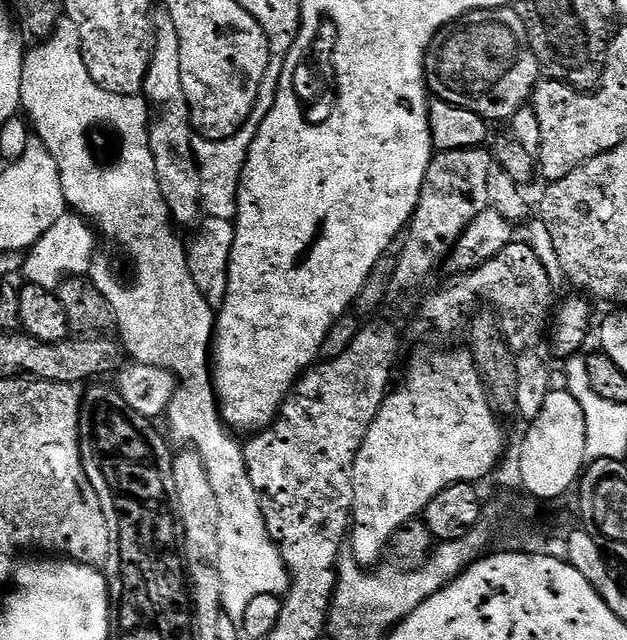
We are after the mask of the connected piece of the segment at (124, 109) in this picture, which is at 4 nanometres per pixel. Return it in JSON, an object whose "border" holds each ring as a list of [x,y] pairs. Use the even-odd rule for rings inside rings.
{"border":[[[64,16],[48,38],[42,39],[32,50],[30,47],[26,51],[21,72],[19,105],[34,137],[51,155],[59,170],[61,188],[65,192],[68,207],[79,217],[94,223],[102,237],[104,234],[105,237],[112,238],[117,245],[123,246],[124,252],[135,261],[135,279],[132,280],[131,286],[119,282],[118,276],[102,264],[92,266],[89,280],[97,288],[97,292],[101,292],[101,296],[109,300],[111,310],[115,313],[117,330],[119,326],[118,337],[126,353],[141,364],[170,370],[177,379],[175,395],[167,409],[165,423],[167,422],[168,428],[171,429],[170,441],[180,442],[178,445],[183,448],[198,450],[205,464],[205,472],[209,472],[209,484],[213,484],[213,496],[217,496],[217,508],[221,508],[219,571],[223,585],[223,612],[230,621],[232,618],[235,624],[242,623],[245,608],[249,608],[249,604],[257,596],[286,595],[291,588],[291,576],[287,573],[287,567],[283,564],[275,541],[271,539],[265,516],[261,512],[259,497],[249,480],[243,446],[235,439],[238,437],[232,433],[219,412],[211,355],[217,314],[207,303],[205,296],[201,296],[197,284],[193,284],[184,243],[179,243],[178,236],[174,234],[176,231],[169,225],[167,205],[163,203],[149,148],[147,100],[142,96],[130,98],[110,94],[95,83],[93,76],[89,76],[89,68],[85,68],[85,56],[81,48],[81,36],[77,36],[77,24]],[[94,126],[108,126],[119,137],[119,155],[112,166],[99,166],[94,152],[91,151],[91,129]]]}

